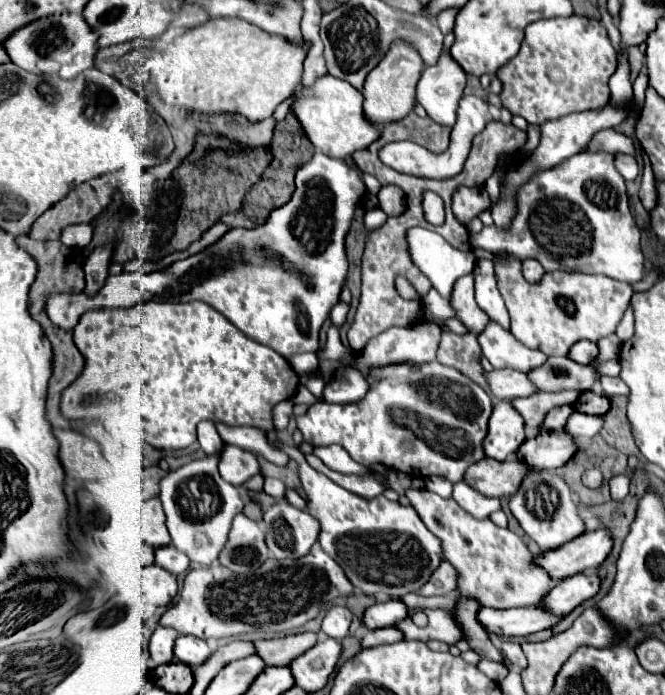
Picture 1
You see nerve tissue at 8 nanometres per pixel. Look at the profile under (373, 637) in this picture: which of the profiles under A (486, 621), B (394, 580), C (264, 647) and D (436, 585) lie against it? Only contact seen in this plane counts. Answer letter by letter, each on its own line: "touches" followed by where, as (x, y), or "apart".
A: apart
B: apart
C: apart
D: apart

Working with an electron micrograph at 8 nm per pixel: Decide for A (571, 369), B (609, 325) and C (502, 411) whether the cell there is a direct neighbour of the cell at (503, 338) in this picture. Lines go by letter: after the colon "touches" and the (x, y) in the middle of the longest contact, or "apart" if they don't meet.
A: touches (538, 365)
B: touches (526, 345)
C: apart

